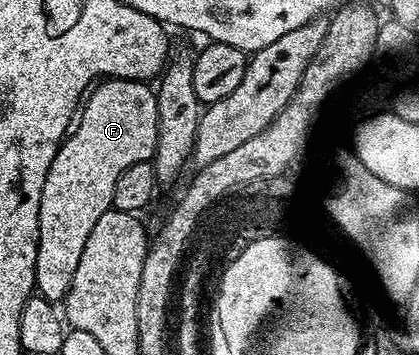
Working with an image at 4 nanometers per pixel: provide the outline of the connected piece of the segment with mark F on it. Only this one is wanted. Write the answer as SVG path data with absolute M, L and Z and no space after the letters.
M112 77L99 80L89 90L77 114L72 132L58 146L58 154L52 159L48 179L44 179L44 191L40 195L38 246L34 272L37 296L55 303L65 298L72 283L72 275L76 275L80 255L84 255L84 243L88 243L88 235L92 235L92 227L96 227L100 215L104 215L114 204L116 179L120 179L120 175L128 171L132 163L153 162L156 143L157 95L147 82L126 81L123 77Z

